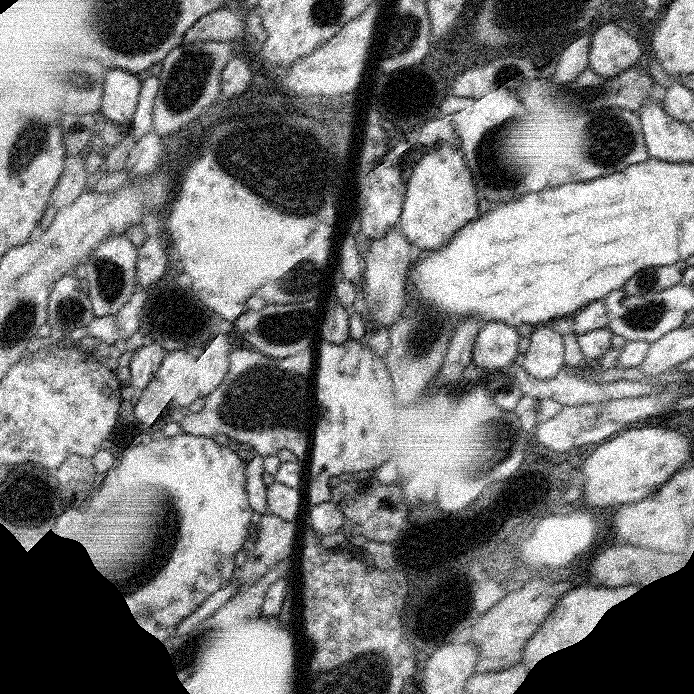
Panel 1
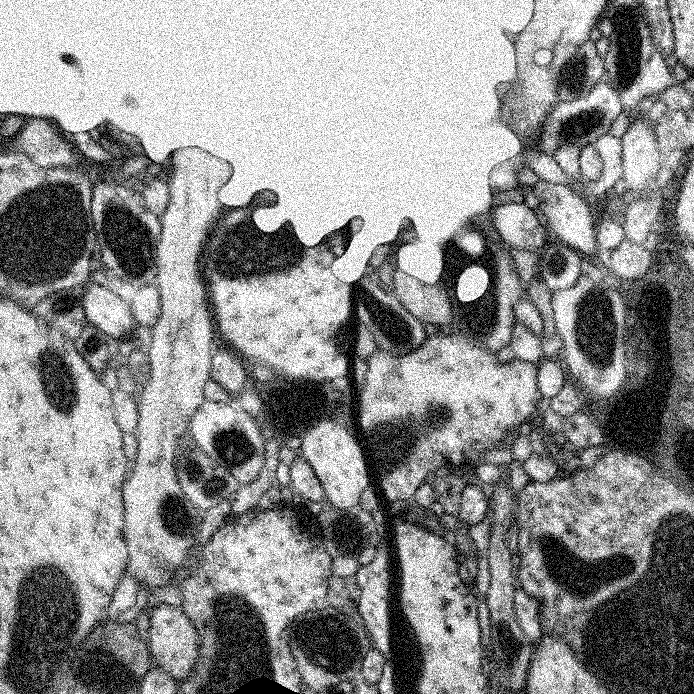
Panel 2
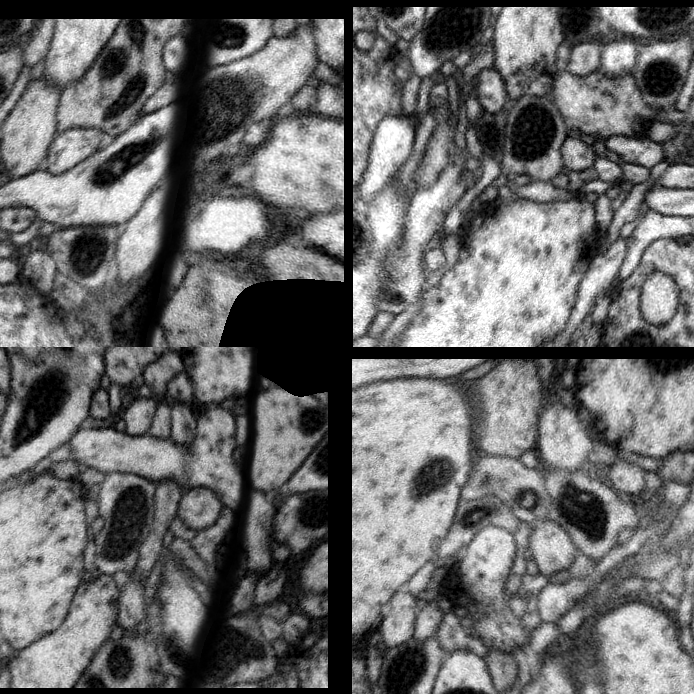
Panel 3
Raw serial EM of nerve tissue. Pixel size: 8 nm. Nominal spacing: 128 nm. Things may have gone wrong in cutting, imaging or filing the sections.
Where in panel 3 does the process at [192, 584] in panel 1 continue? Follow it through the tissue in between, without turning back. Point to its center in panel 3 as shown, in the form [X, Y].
[514, 258]

